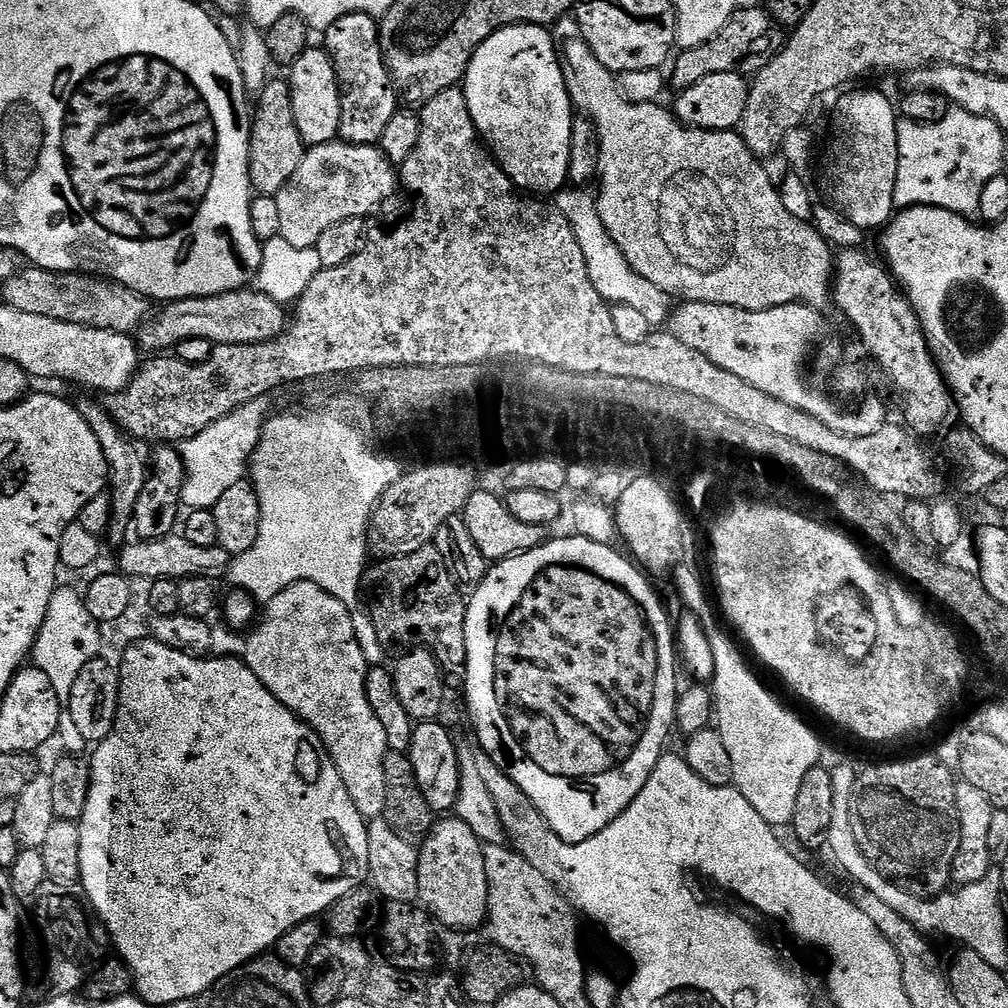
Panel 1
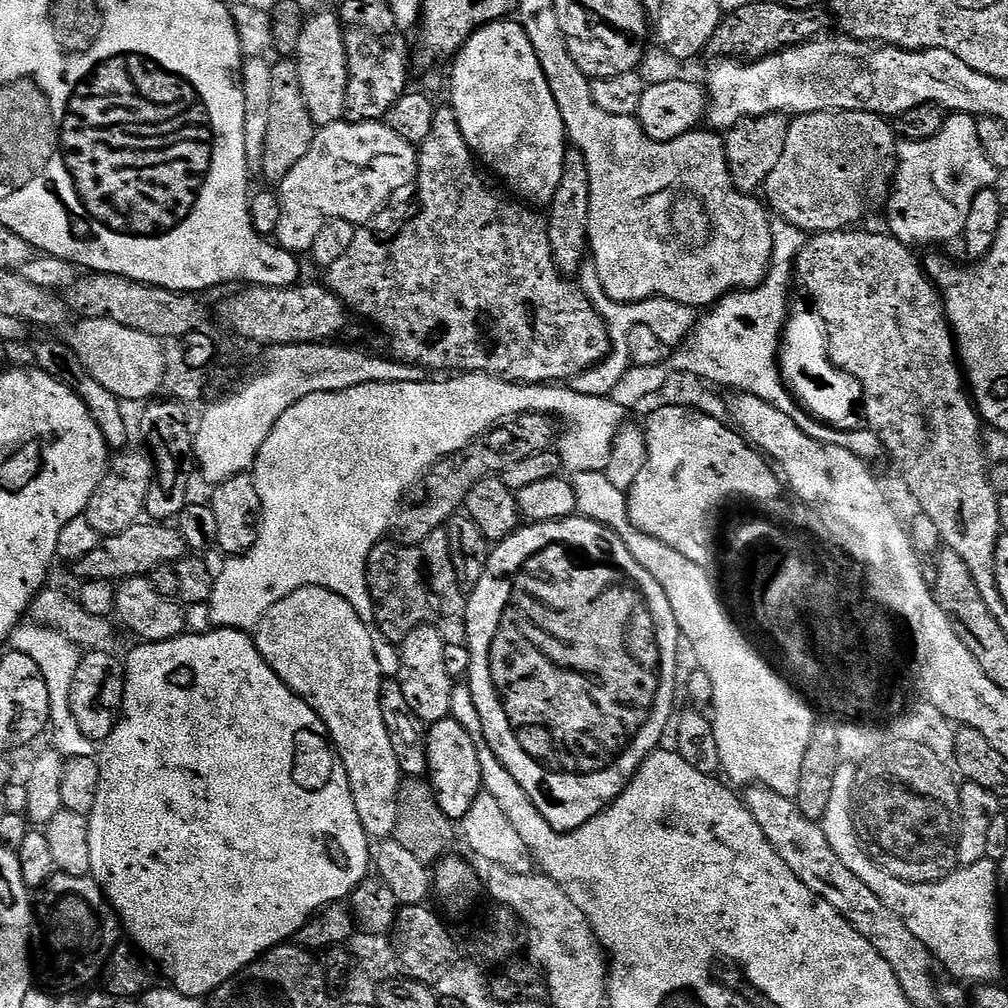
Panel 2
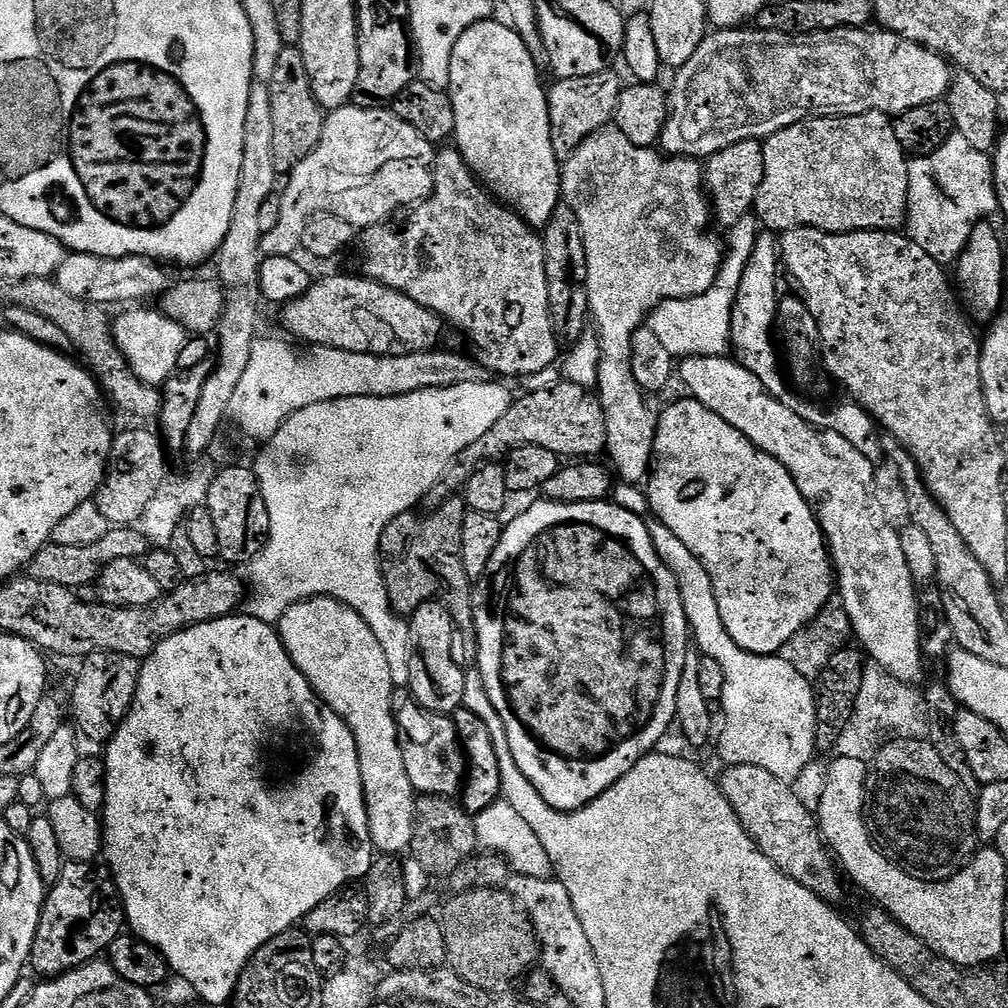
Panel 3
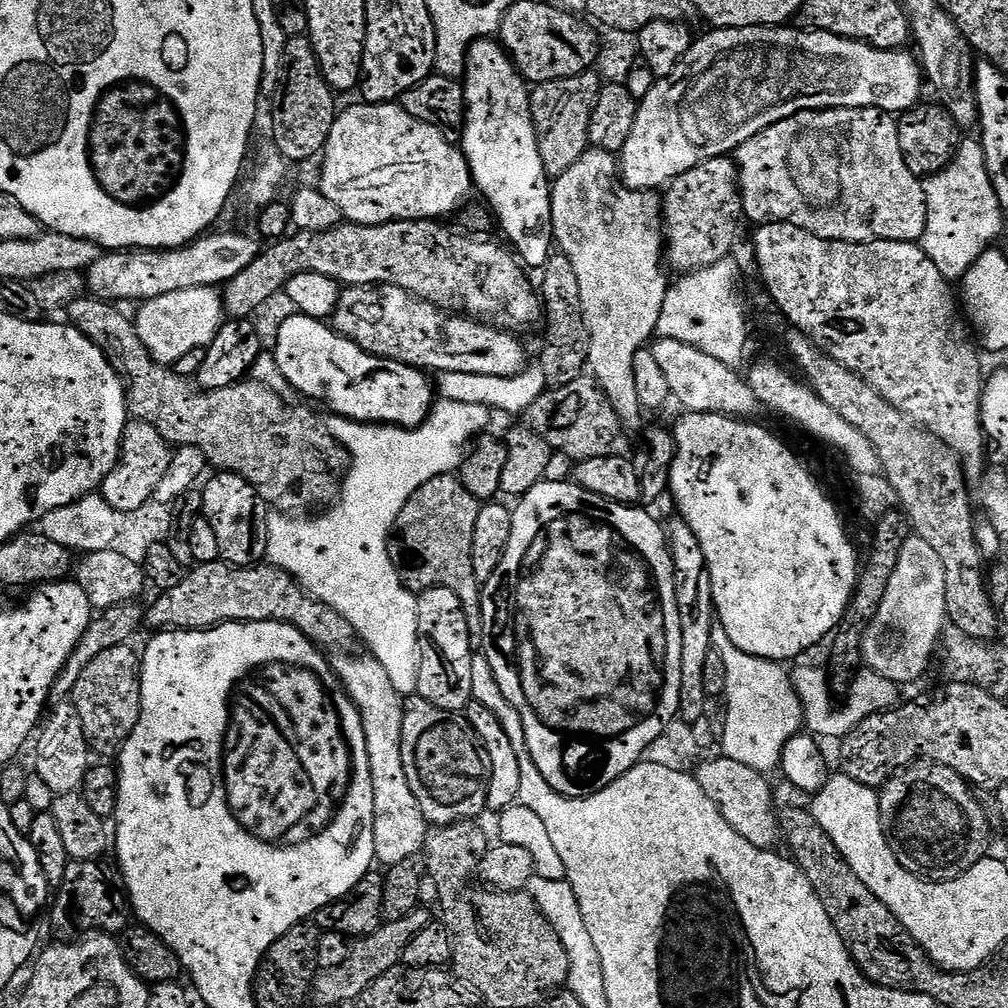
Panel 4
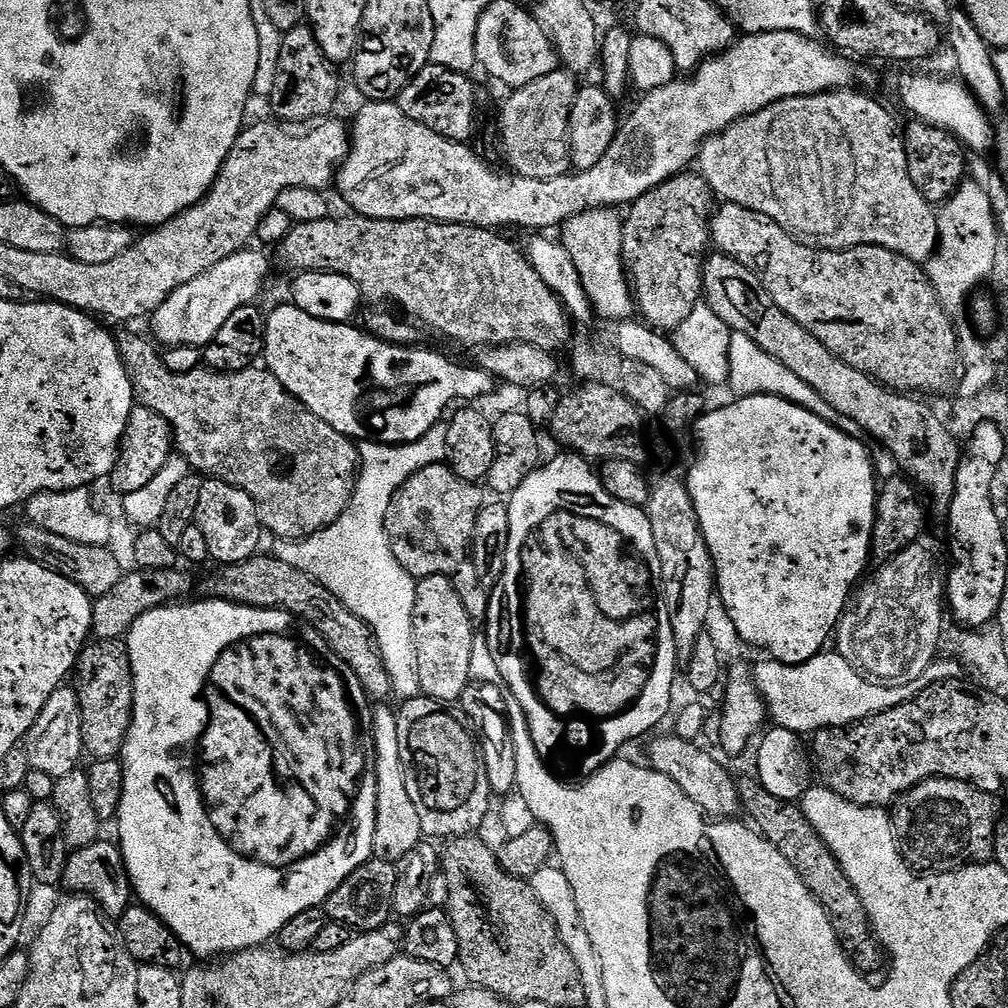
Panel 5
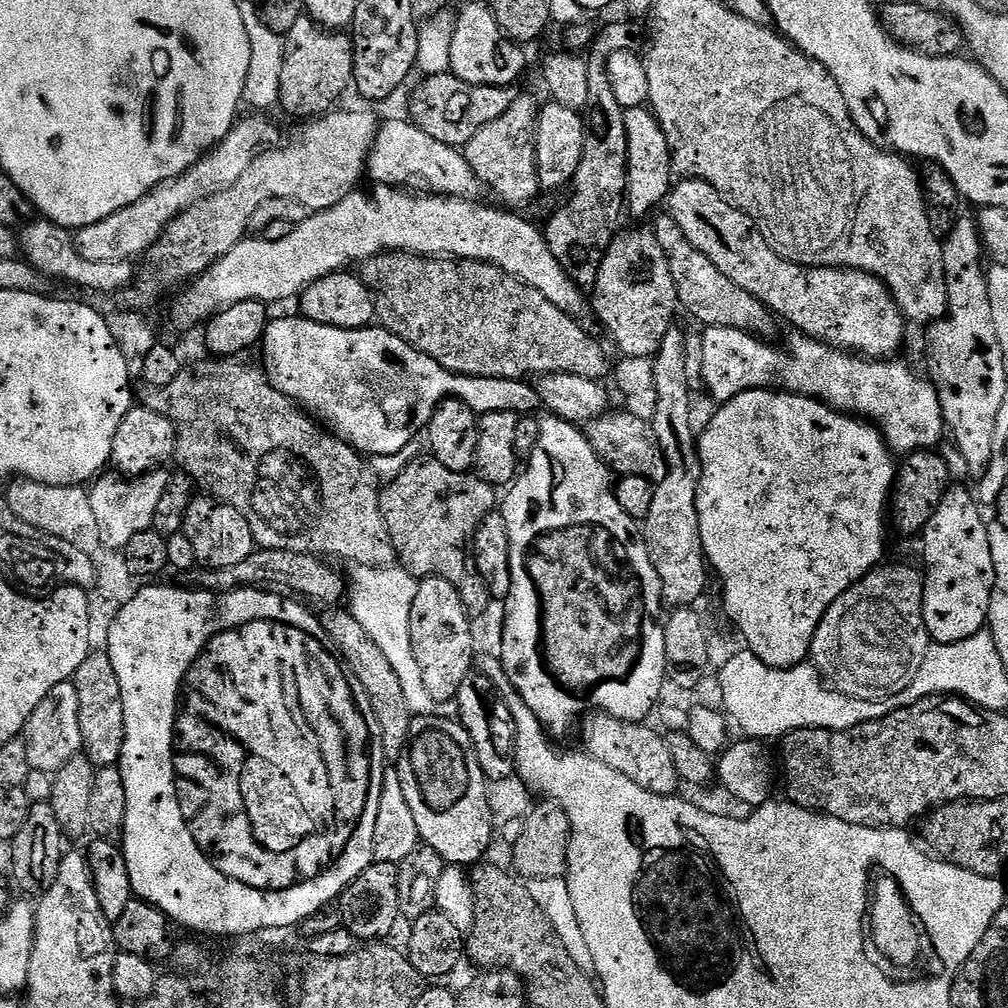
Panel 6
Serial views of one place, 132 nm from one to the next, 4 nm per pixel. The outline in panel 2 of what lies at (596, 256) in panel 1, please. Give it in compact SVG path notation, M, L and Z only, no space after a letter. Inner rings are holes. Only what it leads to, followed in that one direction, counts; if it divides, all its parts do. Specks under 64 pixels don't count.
M586 262L578 273L578 284L585 296L588 297L593 308L604 317L609 330L608 337L611 339L608 357L600 361L593 368L571 379L570 387L576 393L586 397L611 397L614 390L623 380L628 368L632 363L628 352L628 336L630 329L636 326L648 326L654 330L664 346L676 344L683 345L684 341L692 334L692 329L698 323L698 312L695 308L688 308L685 304L679 304L673 300L663 300L661 296L653 296L651 300L640 300L636 304L620 304L617 300L611 300L602 286L602 282L596 273L596 265Z

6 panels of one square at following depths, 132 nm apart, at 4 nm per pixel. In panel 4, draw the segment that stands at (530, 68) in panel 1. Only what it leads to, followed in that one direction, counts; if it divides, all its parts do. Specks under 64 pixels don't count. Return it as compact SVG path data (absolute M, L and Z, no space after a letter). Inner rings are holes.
M492 38L475 40L468 48L468 61L464 67L462 83L465 96L462 151L472 175L473 185L488 199L487 207L498 228L500 224L504 231L503 239L522 261L525 269L543 269L548 257L554 252L552 184L548 171L542 166L542 154L538 154L538 142L532 121L530 85L520 75L508 49Z

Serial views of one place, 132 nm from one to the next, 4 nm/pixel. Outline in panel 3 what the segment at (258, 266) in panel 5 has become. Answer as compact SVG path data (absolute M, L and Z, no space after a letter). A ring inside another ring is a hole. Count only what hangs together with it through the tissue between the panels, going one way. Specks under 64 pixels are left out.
M132 306L120 317L115 317L114 331L116 341L130 366L130 370L143 384L163 386L177 371L178 354L186 339L184 327L174 322L163 312L152 306ZM129 311L129 312L128 312Z

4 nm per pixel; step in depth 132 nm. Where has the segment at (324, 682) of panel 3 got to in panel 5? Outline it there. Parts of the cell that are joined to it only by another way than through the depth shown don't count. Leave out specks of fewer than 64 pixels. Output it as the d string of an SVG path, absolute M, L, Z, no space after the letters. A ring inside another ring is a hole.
M377 707L372 714L371 729L373 738L376 740L376 773L378 774L376 847L385 857L399 858L414 850L425 835L422 808L413 789L412 792L408 789L410 776L409 773L408 776L404 773L406 760L402 755L402 724L397 713L391 712L388 708Z

